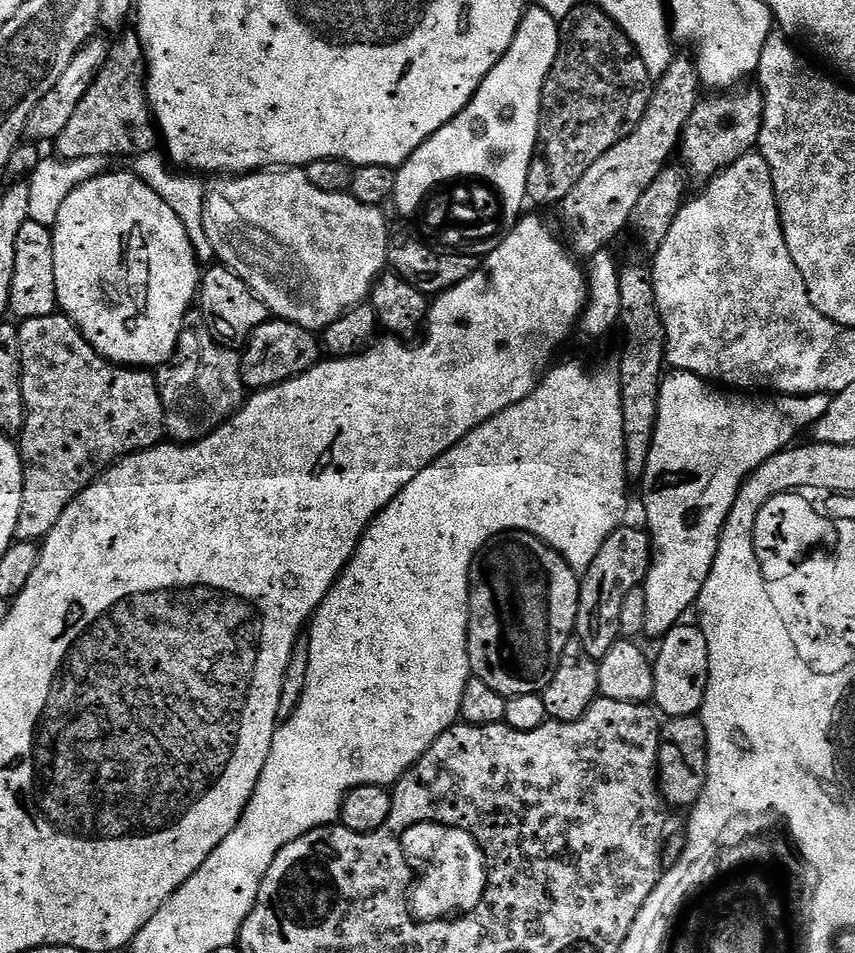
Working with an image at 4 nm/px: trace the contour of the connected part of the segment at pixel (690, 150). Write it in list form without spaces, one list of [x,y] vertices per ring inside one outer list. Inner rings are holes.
[[[748,87],[709,95],[712,97],[701,99],[694,114],[690,114],[684,133],[680,135],[678,154],[682,156],[681,163],[691,179],[707,182],[759,145],[764,125],[764,93],[759,87]]]

